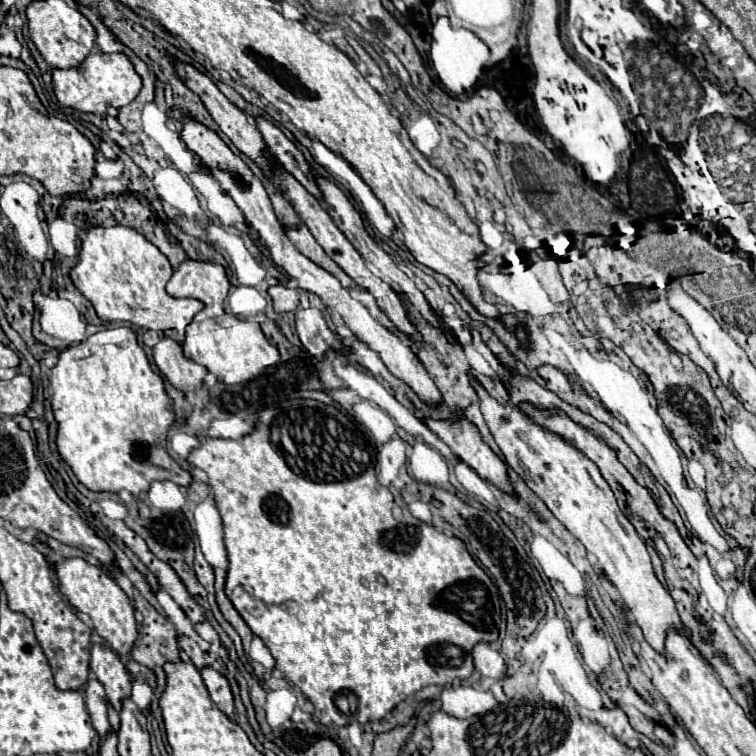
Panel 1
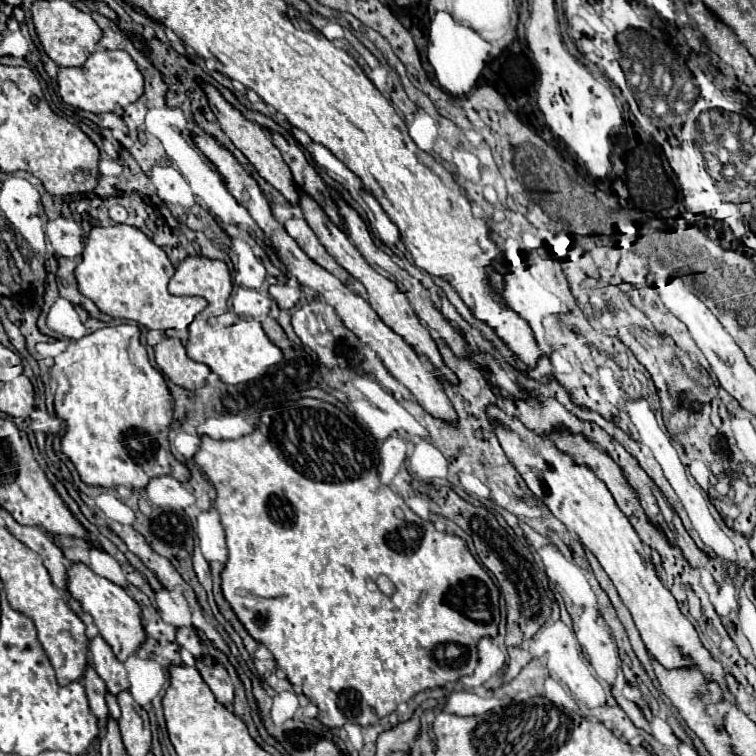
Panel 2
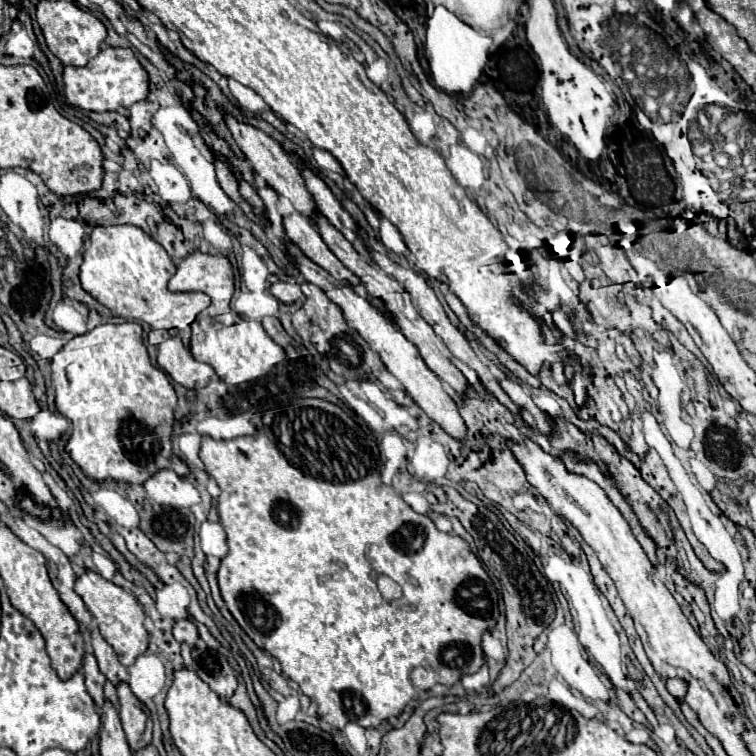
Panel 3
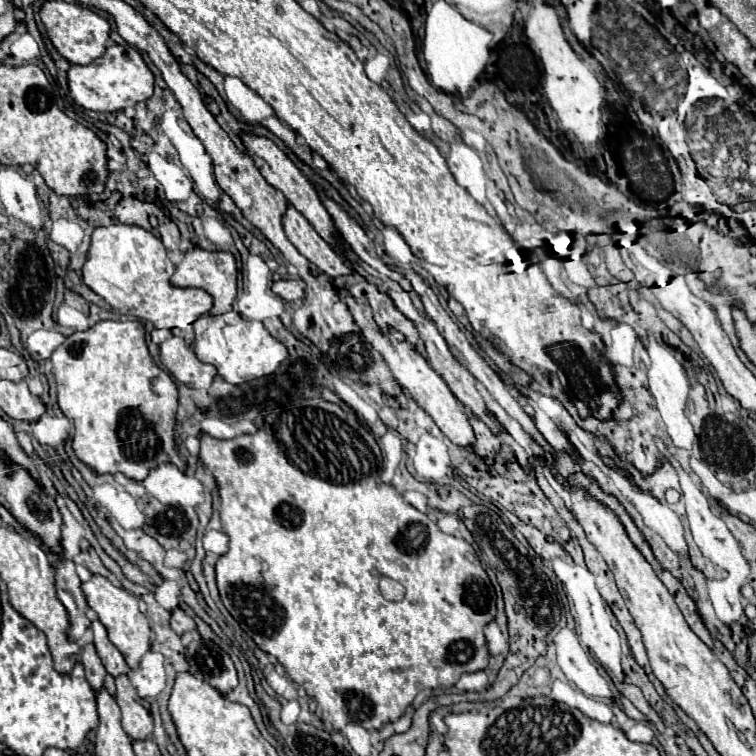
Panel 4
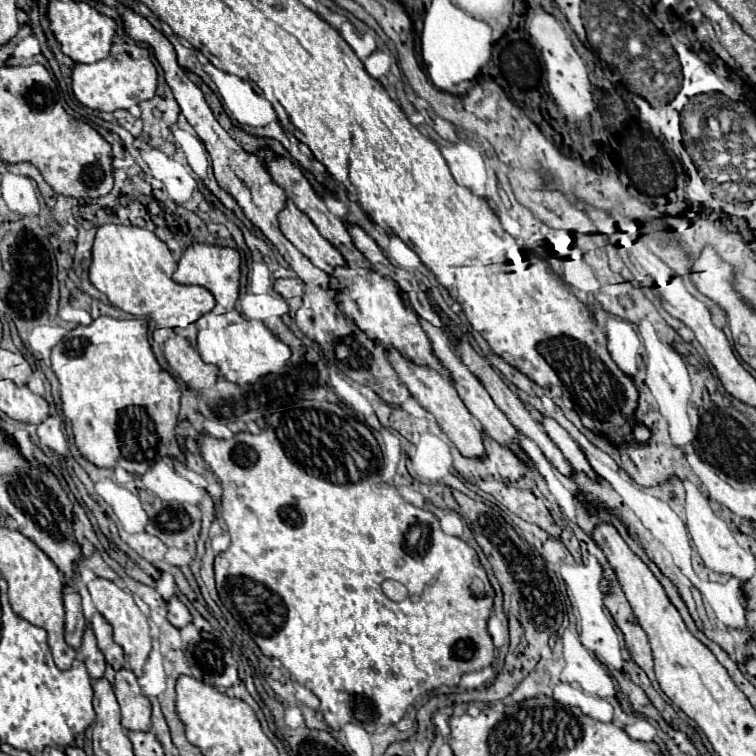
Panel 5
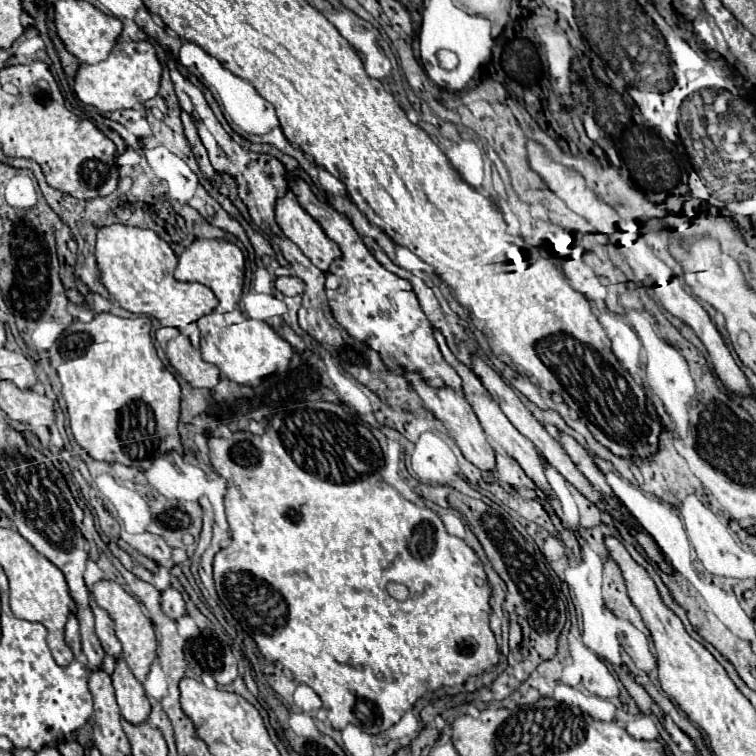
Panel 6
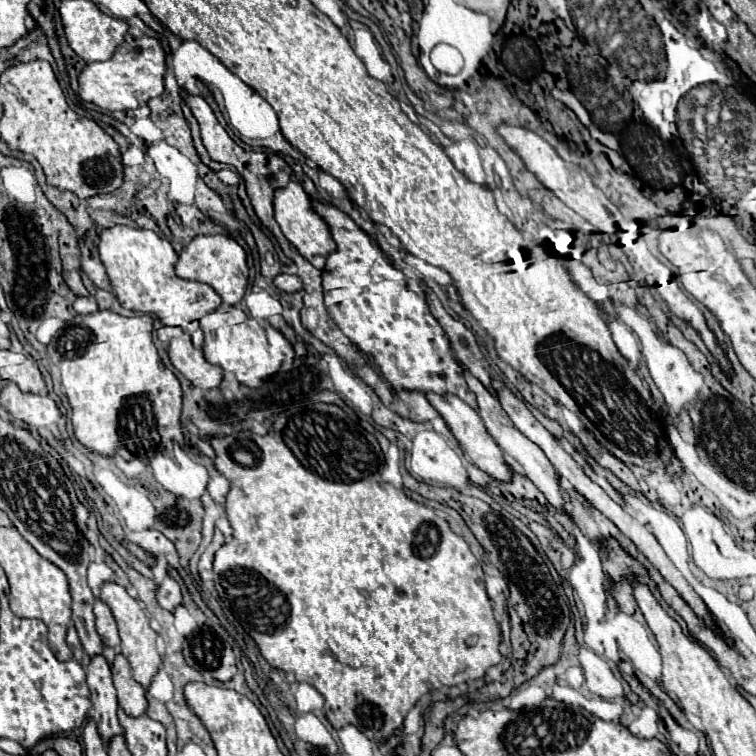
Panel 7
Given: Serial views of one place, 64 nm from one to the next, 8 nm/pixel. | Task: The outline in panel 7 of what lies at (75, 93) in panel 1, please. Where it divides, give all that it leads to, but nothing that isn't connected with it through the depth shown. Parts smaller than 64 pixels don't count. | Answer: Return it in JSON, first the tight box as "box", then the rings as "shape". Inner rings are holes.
{"box":[78,38,166,110],"shape":[[[128,38],[124,40],[112,58],[104,62],[92,62],[86,64],[84,70],[78,76],[80,86],[80,98],[86,102],[92,102],[104,110],[132,110],[140,104],[148,102],[150,98],[156,98],[164,92],[164,72],[166,72],[166,60],[164,50],[156,38]]]}

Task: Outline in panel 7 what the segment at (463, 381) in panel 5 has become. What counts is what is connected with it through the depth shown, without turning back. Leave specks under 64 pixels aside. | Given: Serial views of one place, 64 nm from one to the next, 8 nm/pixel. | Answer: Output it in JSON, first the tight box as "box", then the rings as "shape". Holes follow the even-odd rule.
{"box":[464,368,564,508],"shape":[[[464,368],[464,378],[466,378],[466,384],[468,384],[468,390],[472,392],[472,394],[476,394],[476,402],[478,402],[478,414],[480,414],[480,418],[484,420],[484,426],[486,426],[486,430],[488,430],[488,434],[494,438],[494,442],[502,448],[502,452],[506,454],[506,456],[510,456],[512,460],[516,460],[520,466],[522,466],[522,470],[524,470],[524,474],[536,484],[536,488],[548,498],[548,502],[554,506],[554,508],[564,508],[564,500],[562,500],[562,496],[560,496],[560,490],[558,490],[558,474],[554,472],[554,466],[550,464],[550,460],[546,460],[546,456],[544,456],[544,452],[534,444],[534,442],[530,442],[518,428],[514,428],[514,424],[512,424],[512,420],[506,416],[506,412],[502,412],[502,408],[498,408],[498,400],[482,386],[482,382],[478,380],[478,378],[474,378],[466,368]]]}

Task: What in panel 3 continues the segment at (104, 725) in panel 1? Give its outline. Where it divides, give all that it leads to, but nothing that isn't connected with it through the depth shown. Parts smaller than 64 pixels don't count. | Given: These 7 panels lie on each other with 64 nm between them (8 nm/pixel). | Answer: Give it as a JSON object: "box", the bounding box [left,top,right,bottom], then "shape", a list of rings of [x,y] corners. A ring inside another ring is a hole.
{"box":[82,654,106,708],"shape":[[[86,654],[84,658],[84,666],[82,666],[82,672],[84,672],[84,684],[86,684],[86,690],[88,694],[92,696],[94,704],[100,708],[104,704],[104,682],[106,678],[102,676],[102,672],[98,672],[98,664],[94,660],[92,654]]]}

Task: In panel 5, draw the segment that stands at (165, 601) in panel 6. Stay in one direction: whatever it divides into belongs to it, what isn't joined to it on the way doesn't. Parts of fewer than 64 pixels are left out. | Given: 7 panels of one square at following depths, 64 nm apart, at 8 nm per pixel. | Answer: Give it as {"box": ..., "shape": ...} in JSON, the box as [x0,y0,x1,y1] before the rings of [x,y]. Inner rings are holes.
{"box":[168,598,192,628],"shape":[[[172,598],[172,600],[168,602],[168,620],[170,620],[172,626],[184,628],[186,624],[192,622],[192,616],[190,616],[188,608],[186,608],[178,598]]]}

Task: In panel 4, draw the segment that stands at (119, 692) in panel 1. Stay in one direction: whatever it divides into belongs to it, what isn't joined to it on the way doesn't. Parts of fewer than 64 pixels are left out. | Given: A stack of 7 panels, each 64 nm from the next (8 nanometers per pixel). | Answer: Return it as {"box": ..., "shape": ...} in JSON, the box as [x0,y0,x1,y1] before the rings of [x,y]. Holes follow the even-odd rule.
{"box":[92,620,132,678],"shape":[[[98,620],[92,622],[92,632],[94,632],[96,652],[98,652],[104,668],[106,668],[106,672],[114,678],[120,674],[130,674],[132,670],[122,660],[122,654],[118,652],[118,648],[114,648],[114,644],[110,644],[110,640],[106,636],[106,628],[102,628],[102,624],[98,624]]]}

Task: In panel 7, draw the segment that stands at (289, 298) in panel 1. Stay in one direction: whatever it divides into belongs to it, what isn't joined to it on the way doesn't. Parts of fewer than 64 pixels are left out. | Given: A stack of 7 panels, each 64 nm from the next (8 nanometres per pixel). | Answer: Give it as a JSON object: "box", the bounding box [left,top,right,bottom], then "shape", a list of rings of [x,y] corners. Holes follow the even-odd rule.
{"box":[274,274,302,294],"shape":[[[278,274],[278,276],[274,278],[274,284],[276,284],[278,290],[288,292],[288,294],[302,290],[302,280],[300,280],[298,276],[290,276],[290,274]]]}

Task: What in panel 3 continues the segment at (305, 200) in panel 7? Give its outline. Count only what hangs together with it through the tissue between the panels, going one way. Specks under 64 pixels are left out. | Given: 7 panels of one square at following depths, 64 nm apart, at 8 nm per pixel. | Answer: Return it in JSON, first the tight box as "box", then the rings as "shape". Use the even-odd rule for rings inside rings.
{"box":[284,212,352,280],"shape":[[[294,212],[284,218],[284,230],[286,236],[294,244],[298,244],[304,256],[308,256],[312,262],[330,272],[336,280],[348,280],[352,276],[352,272],[326,248],[326,244],[322,244],[322,238],[318,236],[314,224],[310,224],[310,218],[300,212]]]}

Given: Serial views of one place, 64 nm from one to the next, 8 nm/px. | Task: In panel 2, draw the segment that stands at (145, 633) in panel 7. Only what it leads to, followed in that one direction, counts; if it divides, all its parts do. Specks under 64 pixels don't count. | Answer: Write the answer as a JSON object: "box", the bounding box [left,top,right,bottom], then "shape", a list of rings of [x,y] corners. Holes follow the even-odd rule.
{"box":[66,562,146,662],"shape":[[[76,562],[66,568],[66,590],[70,592],[74,600],[80,602],[82,610],[94,618],[94,624],[100,630],[100,636],[110,644],[110,648],[114,650],[120,662],[124,662],[130,654],[134,654],[142,646],[142,642],[146,640],[146,634],[142,628],[140,608],[134,602],[134,598],[126,594],[124,588],[116,586],[104,576],[98,576],[86,564]]]}

